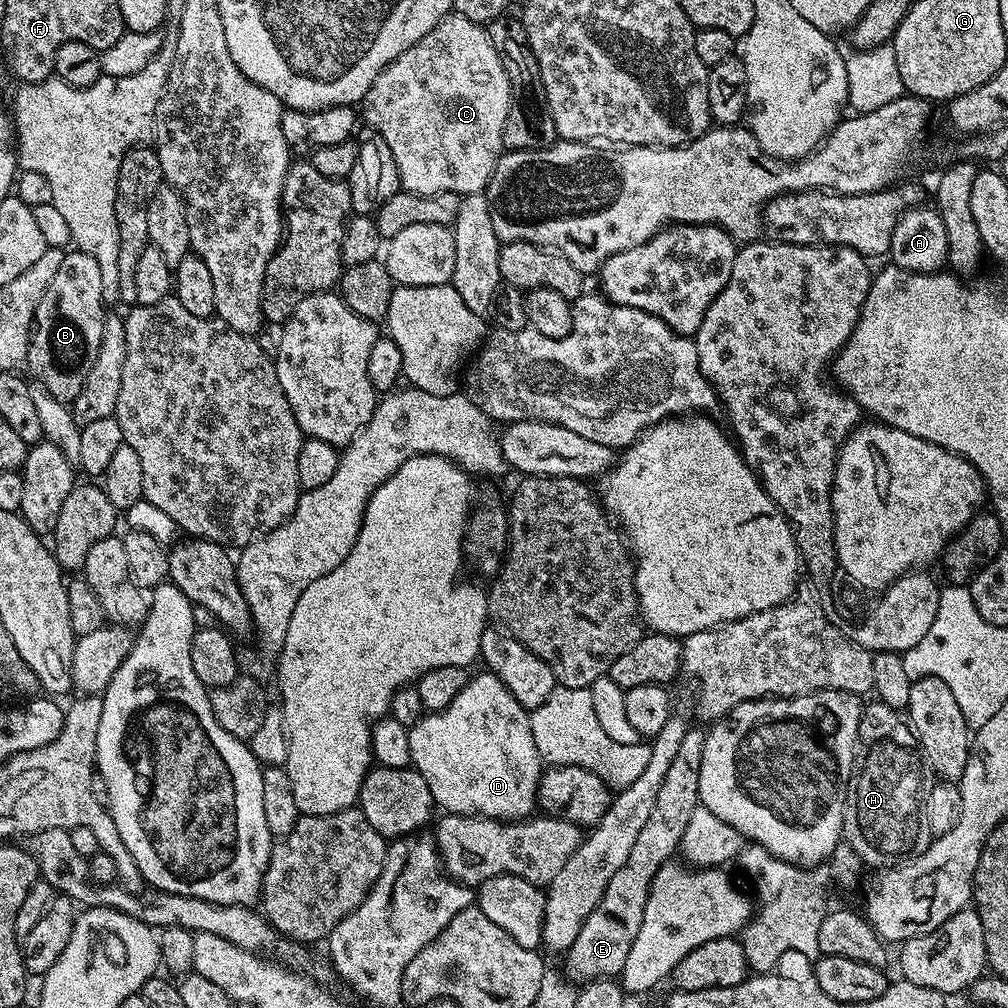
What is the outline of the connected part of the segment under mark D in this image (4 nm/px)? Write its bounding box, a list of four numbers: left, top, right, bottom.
[408,670,542,820]

